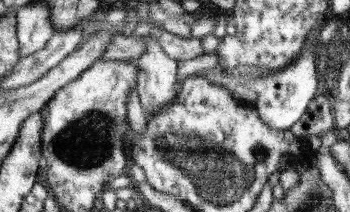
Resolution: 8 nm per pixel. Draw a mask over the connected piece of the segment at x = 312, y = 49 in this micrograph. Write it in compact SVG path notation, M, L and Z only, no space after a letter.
M318 34L308 37L305 42L305 47L302 54L288 65L283 71L277 74L265 74L265 78L257 79L242 76L238 69L232 68L231 71L222 70L221 67L211 69L209 72L204 72L205 76L212 84L219 84L231 91L234 91L238 85L245 85L257 92L258 97L254 101L255 109L259 110L263 119L272 127L279 130L290 129L307 110L309 103L317 94L317 86L319 86L319 76L317 76L318 64Z

